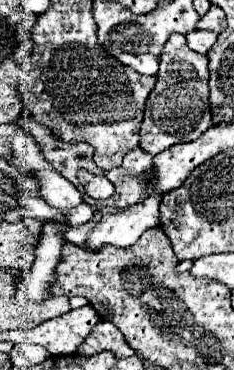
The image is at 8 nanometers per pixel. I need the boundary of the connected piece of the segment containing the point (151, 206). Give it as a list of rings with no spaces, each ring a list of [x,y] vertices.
[[[154,196],[150,200],[144,200],[136,206],[130,206],[126,208],[124,212],[112,212],[112,214],[102,214],[100,220],[96,222],[96,226],[88,232],[88,224],[86,226],[78,226],[78,228],[68,228],[66,230],[66,240],[70,244],[76,244],[76,246],[82,246],[82,248],[88,248],[88,250],[100,250],[102,246],[116,246],[116,248],[128,248],[132,246],[146,230],[158,226],[160,222],[160,196]]]

